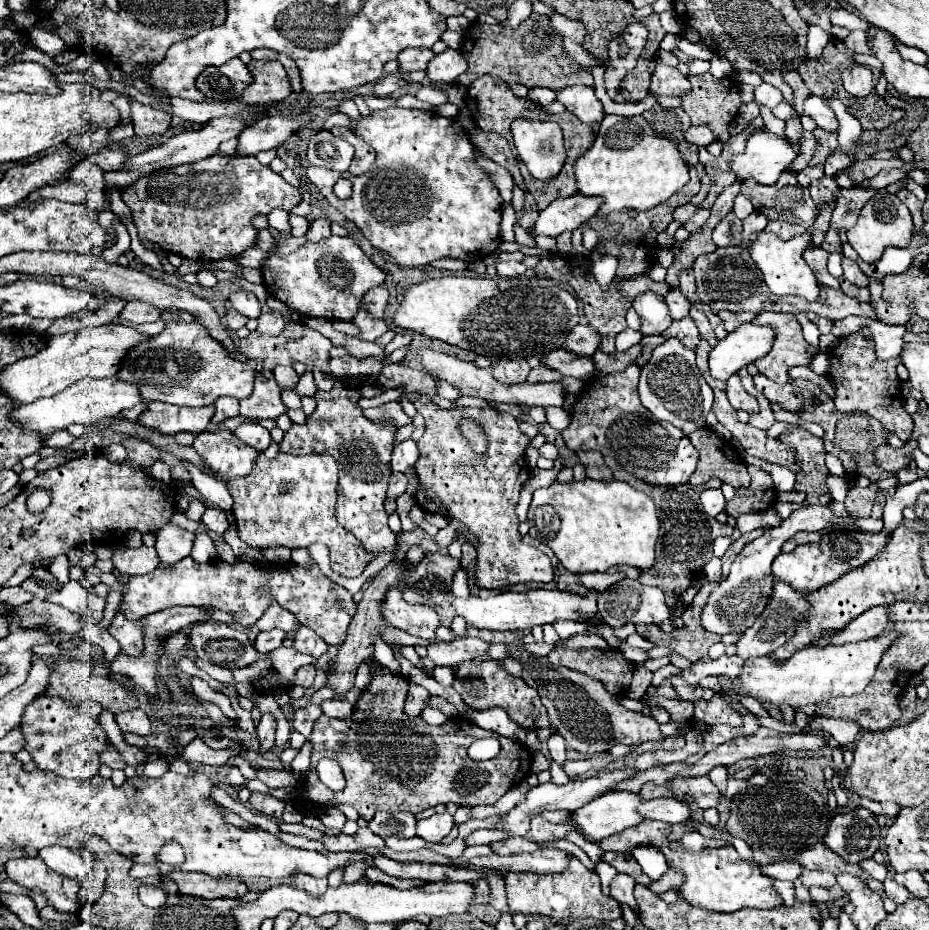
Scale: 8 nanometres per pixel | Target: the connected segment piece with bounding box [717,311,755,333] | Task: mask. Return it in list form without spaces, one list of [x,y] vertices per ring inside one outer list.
[[[719,311],[717,315],[723,321],[727,333],[735,331],[739,325],[743,325],[743,323],[747,323],[747,321],[751,321],[755,317],[753,313],[731,313],[731,311]]]

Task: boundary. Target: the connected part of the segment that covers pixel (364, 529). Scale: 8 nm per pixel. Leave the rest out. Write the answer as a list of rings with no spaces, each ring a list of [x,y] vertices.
[[[335,377],[335,387],[325,393],[325,405],[319,403],[317,405],[317,413],[313,413],[311,417],[307,417],[305,425],[293,425],[279,449],[283,453],[291,453],[291,455],[309,455],[309,453],[327,453],[331,457],[337,459],[339,465],[339,486],[338,499],[335,506],[336,518],[345,529],[349,529],[351,533],[355,533],[355,537],[375,555],[379,555],[383,549],[393,547],[397,543],[397,535],[389,529],[387,525],[387,513],[383,507],[383,501],[387,497],[387,485],[389,485],[389,477],[391,477],[391,453],[393,453],[393,443],[395,443],[395,433],[397,427],[389,421],[371,421],[363,415],[361,407],[359,407],[359,399],[361,399],[361,385],[349,385],[343,383],[341,379]]]

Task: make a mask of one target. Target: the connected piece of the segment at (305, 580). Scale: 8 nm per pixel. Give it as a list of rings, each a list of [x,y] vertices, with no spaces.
[[[185,557],[177,565],[161,563],[147,575],[131,577],[127,591],[121,597],[119,611],[127,619],[137,621],[149,613],[157,613],[175,605],[205,607],[231,613],[241,625],[253,625],[265,613],[271,601],[277,601],[283,609],[291,611],[301,625],[313,629],[329,645],[343,645],[347,627],[357,611],[353,595],[345,587],[327,579],[317,563],[311,563],[309,567],[297,563],[279,567],[277,563],[249,563],[239,559],[235,563],[227,563],[223,559],[215,559],[201,565],[191,557]]]

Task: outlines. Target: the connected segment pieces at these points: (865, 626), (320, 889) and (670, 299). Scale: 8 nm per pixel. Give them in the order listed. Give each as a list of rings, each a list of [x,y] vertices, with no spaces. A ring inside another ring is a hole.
[[[881,605],[881,607],[873,607],[869,611],[865,611],[863,615],[859,615],[857,619],[853,619],[843,631],[821,637],[819,641],[811,643],[811,645],[843,645],[843,643],[855,643],[855,641],[863,641],[863,639],[873,639],[879,637],[887,625],[891,623],[889,619],[889,607]]]
[[[295,873],[293,883],[297,889],[303,889],[311,897],[321,897],[327,891],[327,879],[313,879],[303,873]]]
[[[671,289],[671,291],[665,295],[665,301],[667,301],[667,305],[669,305],[669,311],[671,311],[671,317],[673,317],[673,319],[683,319],[683,317],[687,317],[691,303],[683,297],[683,293],[681,293],[679,289]]]

